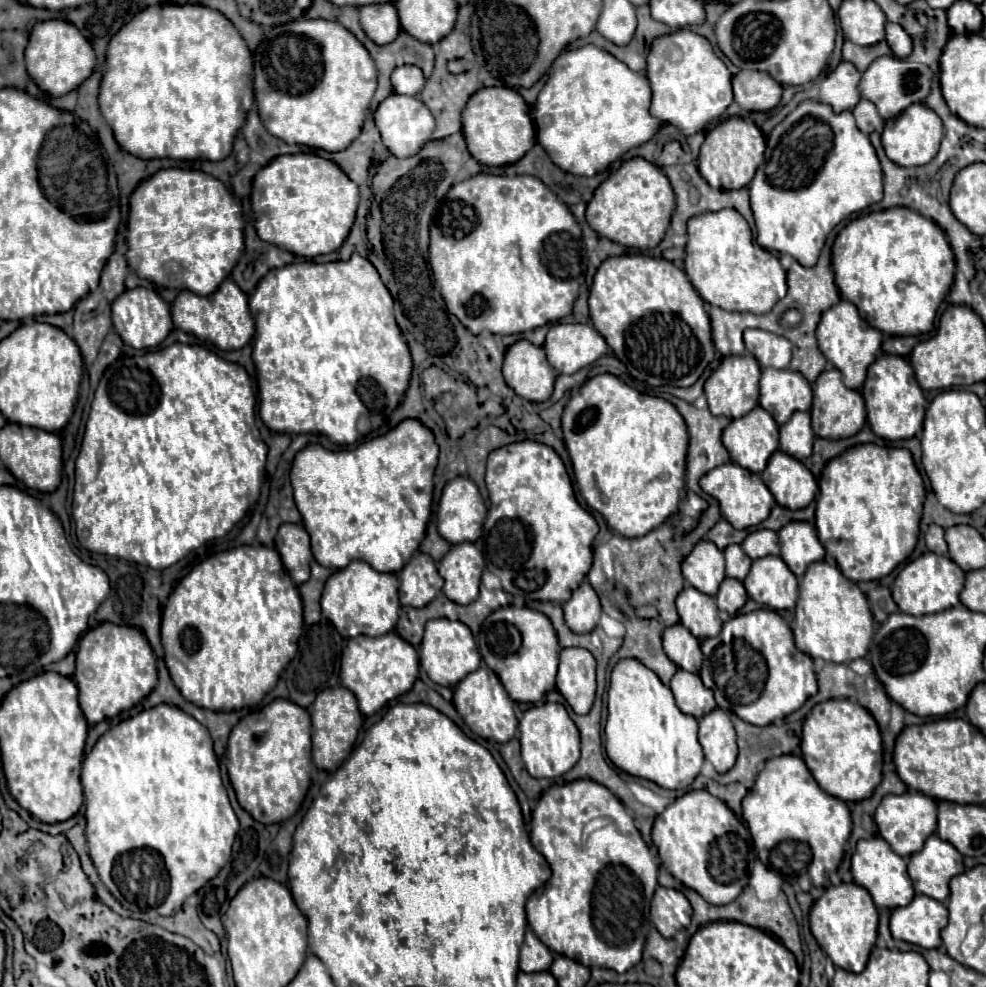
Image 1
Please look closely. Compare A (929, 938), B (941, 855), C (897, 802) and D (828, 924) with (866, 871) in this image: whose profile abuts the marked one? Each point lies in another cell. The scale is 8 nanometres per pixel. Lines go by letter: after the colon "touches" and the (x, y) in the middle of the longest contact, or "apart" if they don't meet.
A: touches (904, 905)
B: touches (910, 877)
C: touches (891, 847)
D: touches (868, 892)

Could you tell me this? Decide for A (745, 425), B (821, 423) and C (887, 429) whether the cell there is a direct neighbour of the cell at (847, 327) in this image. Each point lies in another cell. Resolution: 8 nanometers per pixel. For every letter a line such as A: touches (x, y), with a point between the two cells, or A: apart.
A: apart
B: touches (843, 379)
C: touches (868, 369)

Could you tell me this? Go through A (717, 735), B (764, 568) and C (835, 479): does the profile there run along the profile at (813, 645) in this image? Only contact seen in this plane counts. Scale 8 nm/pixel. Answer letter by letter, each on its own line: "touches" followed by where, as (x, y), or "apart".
A: apart
B: touches (798, 595)
C: touches (844, 573)

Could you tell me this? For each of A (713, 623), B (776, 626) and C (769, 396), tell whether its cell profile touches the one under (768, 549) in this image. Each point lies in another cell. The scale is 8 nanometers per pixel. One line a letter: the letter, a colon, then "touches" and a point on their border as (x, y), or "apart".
A: apart
B: apart
C: apart

